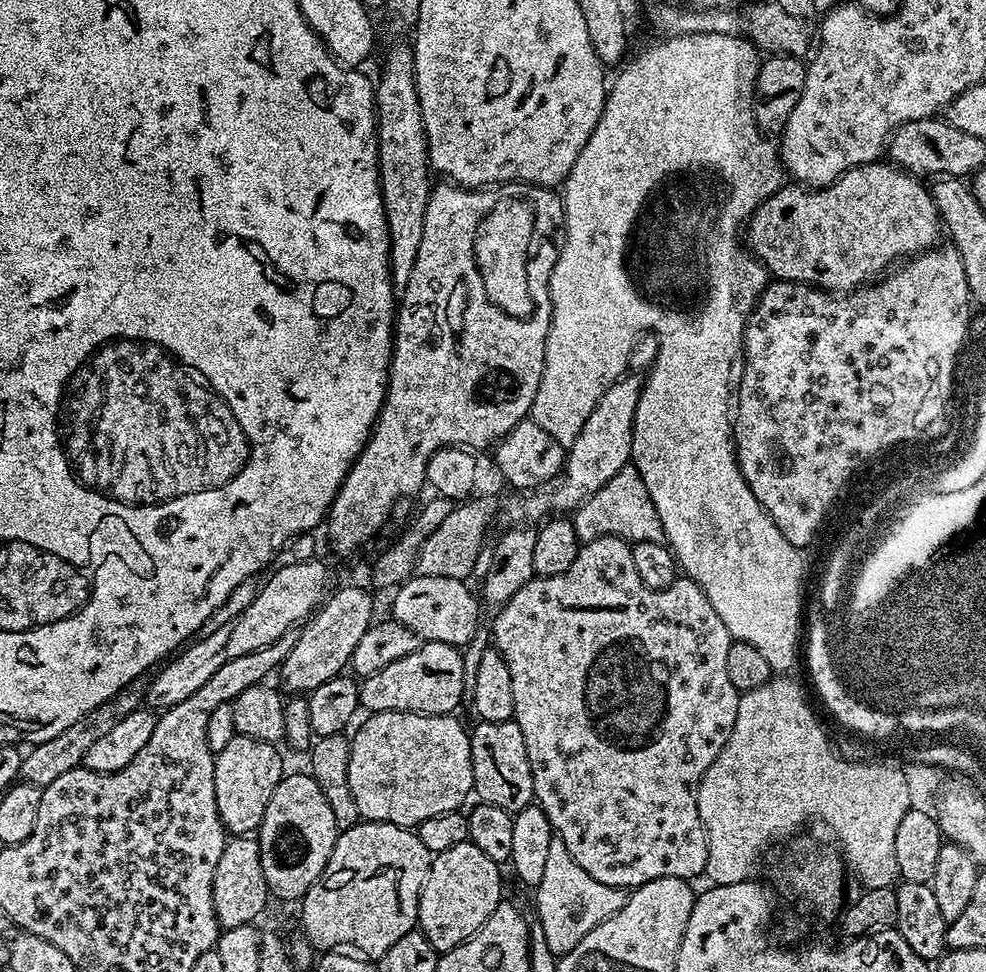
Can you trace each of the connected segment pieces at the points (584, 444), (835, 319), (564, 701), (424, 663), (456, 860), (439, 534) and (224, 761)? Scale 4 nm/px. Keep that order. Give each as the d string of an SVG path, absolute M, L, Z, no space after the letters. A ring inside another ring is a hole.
M628 374L615 380L606 390L606 394L598 398L598 406L590 410L590 418L586 418L586 426L582 426L578 438L574 438L574 442L567 449L562 475L551 485L550 490L540 490L529 495L532 496L528 500L530 511L564 514L567 513L564 512L567 508L575 510L600 487L605 486L614 474L630 464L632 431L636 411L640 405L641 387L641 377Z
M933 246L927 252L919 253L905 259L897 267L898 276L889 271L883 278L871 283L869 292L851 292L852 300L834 305L830 293L827 293L811 284L795 284L792 280L777 280L765 284L763 292L757 298L752 313L749 314L744 325L744 343L742 345L742 367L738 372L738 383L734 388L734 427L732 439L736 449L736 461L740 463L742 478L746 478L746 486L750 486L750 494L754 494L764 508L764 513L773 520L778 530L782 532L787 542L799 550L806 549L812 538L821 531L820 516L832 501L834 493L840 488L852 468L860 464L862 459L867 459L871 453L877 452L884 445L893 441L908 439L909 436L926 434L930 428L930 420L937 416L942 418L946 414L938 412L949 411L948 399L952 396L952 384L958 369L956 355L960 347L969 339L970 313L968 304L968 283L966 270L962 266L962 258L958 250L951 246ZM780 452L788 465L784 472L779 472L780 464L776 459Z
M597 536L581 547L578 558L574 558L574 563L570 566L570 570L566 570L562 574L554 574L553 576L536 576L530 582L526 582L526 586L522 586L522 590L518 590L518 594L514 594L514 598L510 598L510 602L499 605L497 612L500 613L497 614L496 621L490 626L491 639L494 641L495 651L501 652L510 666L510 679L514 682L514 719L522 730L522 738L526 742L526 754L530 758L532 795L535 803L539 804L542 811L546 814L546 818L550 818L553 833L560 836L566 846L566 850L570 850L570 858L574 858L574 862L578 862L578 866L582 866L582 870L586 870L586 874L590 874L590 878L598 878L598 882L602 882L606 886L614 886L615 888L635 890L641 888L642 885L654 878L682 878L683 880L691 881L693 879L692 876L697 875L699 877L706 866L708 839L706 838L706 830L702 826L702 818L698 814L696 791L700 789L700 783L706 774L706 770L710 770L714 758L718 758L722 746L726 746L726 742L730 738L732 727L734 726L734 718L738 718L738 702L741 697L741 693L737 692L734 682L730 682L730 674L726 674L726 654L730 650L734 639L728 633L722 619L710 604L710 599L708 599L699 584L696 584L691 579L677 578L669 588L661 588L659 590L648 588L642 582L642 578L638 578L638 569L634 567L632 544L618 536Z
M437 640L421 643L413 652L404 652L384 662L373 676L359 681L360 708L374 712L422 712L429 716L447 716L455 713L460 700L465 699L463 688L463 651L455 644L443 644Z
M467 842L458 846L450 846L450 850L442 850L433 855L432 865L426 874L424 889L420 892L418 928L424 933L424 937L435 946L437 953L443 954L452 948L457 948L483 926L486 918L490 918L490 914L502 902L500 872L502 872L501 865L486 858L486 854L482 854L482 850L478 850L478 846Z
M488 497L474 501L463 501L455 505L445 521L424 539L417 552L415 573L428 577L452 577L467 579L478 560L484 542L484 534L498 508L498 504Z
M237 734L226 745L226 750L215 753L214 798L218 802L220 820L229 833L252 834L259 829L266 814L266 802L270 802L274 786L278 786L286 772L280 761L280 750L275 744Z

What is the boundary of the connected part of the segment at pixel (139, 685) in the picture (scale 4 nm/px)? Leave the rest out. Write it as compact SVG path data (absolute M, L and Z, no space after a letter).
M143 679L133 680L125 688L118 690L118 694L114 694L106 702L102 702L97 708L90 710L82 718L78 718L78 722L74 722L74 726L66 726L66 730L62 730L62 734L41 744L33 745L23 755L24 760L20 767L21 779L43 788L50 782L54 782L59 775L79 767L83 763L86 751L90 750L90 746L94 746L94 742L99 742L105 734L110 734L110 730L114 730L114 726L118 726L118 722L122 722L122 718L126 718L126 714L137 711L145 700L145 681Z

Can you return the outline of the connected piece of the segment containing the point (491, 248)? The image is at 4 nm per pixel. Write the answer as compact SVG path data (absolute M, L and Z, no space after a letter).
M499 201L477 228L474 258L490 301L512 317L527 319L535 308L535 299L524 290L522 264L528 256L536 226L535 211L529 203Z

